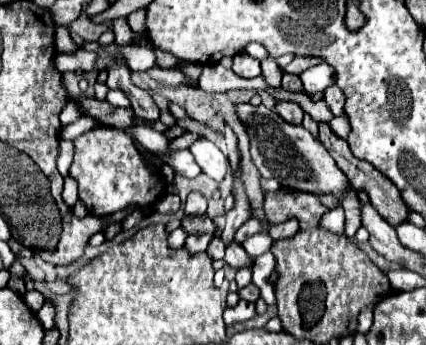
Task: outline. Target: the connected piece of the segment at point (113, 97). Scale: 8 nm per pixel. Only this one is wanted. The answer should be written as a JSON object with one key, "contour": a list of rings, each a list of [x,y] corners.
{"contour":[[[115,89],[115,91],[109,91],[107,93],[107,101],[111,103],[111,105],[115,105],[115,107],[131,107],[131,103],[129,103],[129,99],[125,97],[125,93],[123,91],[119,91],[119,89]]]}

